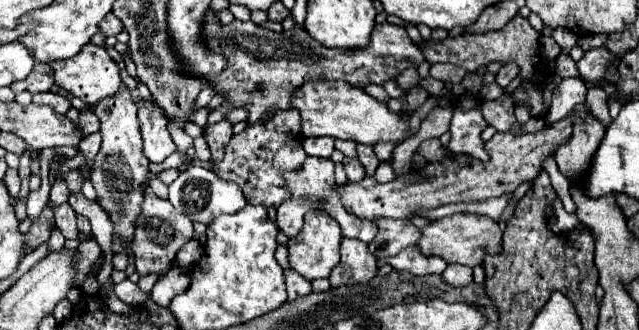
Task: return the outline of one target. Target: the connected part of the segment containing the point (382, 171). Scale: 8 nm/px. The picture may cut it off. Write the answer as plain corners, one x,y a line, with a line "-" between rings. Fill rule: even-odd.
381,162
379,168
377,168
377,172
375,172
375,178
377,178
379,182
389,182
389,180
393,180
393,178
395,178
395,172
393,172
391,164
389,164
389,162

